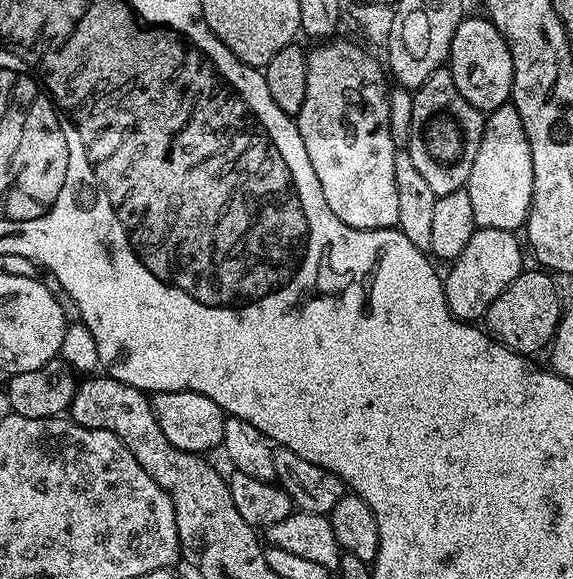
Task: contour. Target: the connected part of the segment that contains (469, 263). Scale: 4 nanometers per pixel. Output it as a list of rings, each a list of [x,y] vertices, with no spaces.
[[[480,227],[473,237],[469,237],[469,245],[461,249],[459,256],[450,264],[451,272],[443,279],[447,304],[457,319],[479,321],[484,318],[491,302],[524,270],[522,250],[520,236],[505,229]]]

